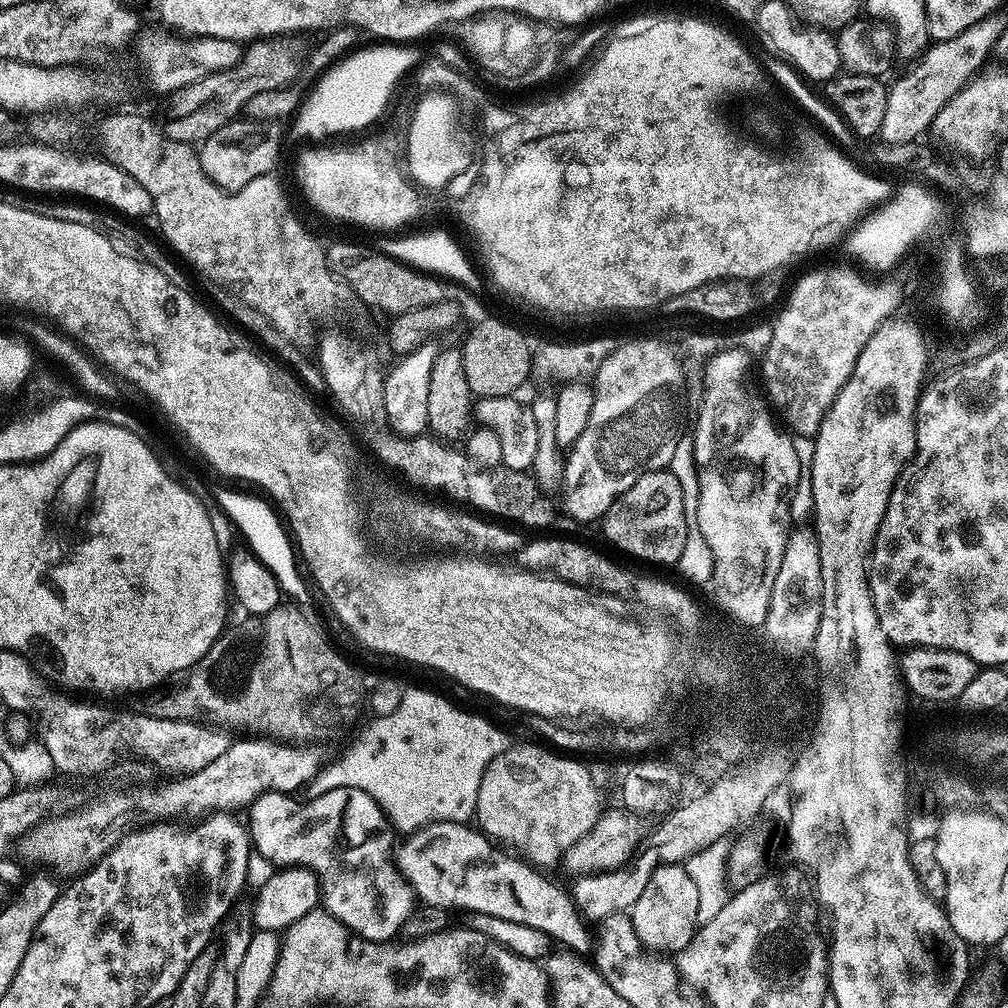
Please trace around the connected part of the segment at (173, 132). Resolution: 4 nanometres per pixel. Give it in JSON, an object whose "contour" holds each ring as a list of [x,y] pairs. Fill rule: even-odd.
{"contour":[[[289,34],[277,36],[273,40],[265,38],[249,43],[246,48],[246,55],[240,61],[239,67],[203,76],[198,82],[181,88],[179,92],[175,93],[173,100],[176,101],[173,102],[172,109],[168,112],[168,121],[163,121],[164,133],[183,144],[199,145],[212,137],[218,130],[222,130],[222,126],[226,126],[232,120],[237,119],[247,109],[250,98],[254,98],[254,94],[262,94],[262,90],[278,90],[295,85],[300,72],[302,76],[305,71],[306,61],[310,55],[310,44],[308,46],[304,40],[307,39],[303,35]]]}

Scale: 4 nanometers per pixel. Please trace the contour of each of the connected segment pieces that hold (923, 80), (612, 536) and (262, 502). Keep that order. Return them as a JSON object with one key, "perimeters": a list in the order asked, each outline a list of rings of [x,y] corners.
{"perimeters":[[[[990,15],[982,22],[962,30],[949,40],[937,40],[929,43],[918,59],[887,89],[886,112],[883,115],[879,139],[887,144],[908,144],[919,141],[924,131],[931,129],[936,122],[936,115],[971,82],[989,63],[988,55],[993,55],[998,38],[1006,27],[1005,21]]],[[[661,470],[659,472],[647,472],[630,486],[630,490],[623,492],[617,500],[612,503],[610,510],[602,517],[604,524],[604,536],[620,552],[633,556],[636,560],[645,560],[648,564],[672,564],[679,565],[682,558],[682,549],[686,546],[686,530],[690,512],[684,509],[684,488],[680,485],[678,477],[672,470]]],[[[220,488],[214,494],[219,506],[248,542],[249,551],[274,574],[276,581],[279,582],[281,593],[300,600],[306,594],[306,586],[298,574],[300,566],[296,559],[293,541],[273,505],[267,499],[256,496],[228,488]]]]}

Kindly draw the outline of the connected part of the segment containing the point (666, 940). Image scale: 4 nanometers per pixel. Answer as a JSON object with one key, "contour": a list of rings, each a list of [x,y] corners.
{"contour":[[[683,863],[660,864],[650,874],[646,890],[630,909],[632,925],[645,949],[656,954],[678,954],[694,938],[698,927],[698,886]]]}

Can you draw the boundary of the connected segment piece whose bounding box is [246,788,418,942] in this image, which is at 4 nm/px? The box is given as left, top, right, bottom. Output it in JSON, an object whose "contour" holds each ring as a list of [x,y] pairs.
{"contour":[[[330,790],[332,794],[332,844],[300,844],[300,832],[304,832],[304,812],[296,812],[296,806],[301,801],[295,795],[286,792],[264,792],[254,803],[246,809],[246,827],[250,837],[250,844],[255,851],[266,858],[270,858],[277,866],[299,866],[310,868],[317,873],[322,881],[322,904],[326,911],[338,922],[345,924],[363,940],[388,942],[392,935],[401,927],[407,925],[414,915],[418,897],[413,892],[408,881],[396,868],[394,863],[393,829],[388,823],[384,811],[362,790],[353,792],[338,792]]]}

